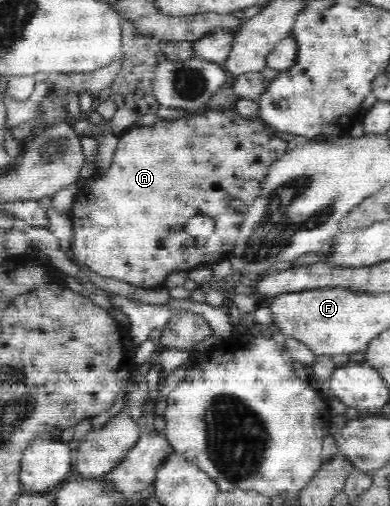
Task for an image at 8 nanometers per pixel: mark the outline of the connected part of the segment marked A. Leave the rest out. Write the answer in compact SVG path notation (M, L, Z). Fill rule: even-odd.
M235 107L232 110L212 110L207 108L201 115L191 115L190 117L175 120L159 118L150 126L135 125L124 134L118 135L118 144L114 151L111 168L107 170L107 174L105 176L96 174L86 185L79 186L75 195L70 215L73 221L73 252L76 254L76 260L86 264L91 271L99 274L99 276L116 278L139 288L161 287L172 272L189 271L196 267L211 267L215 266L217 262L221 262L221 260L229 260L236 247L237 239L240 238L244 220L247 218L248 208L261 196L261 191L272 164L286 152L287 143L285 140L275 138L276 132L272 125L264 121L263 116L260 116L257 120L249 120L239 115ZM229 197L241 198L245 202L245 210L243 212L233 212L233 209L225 204L225 200ZM194 216L211 218L215 223L215 232L213 232L213 236L207 238L207 242L203 246L193 246L193 248L189 248L189 252L185 252L185 234L187 234L185 226Z

